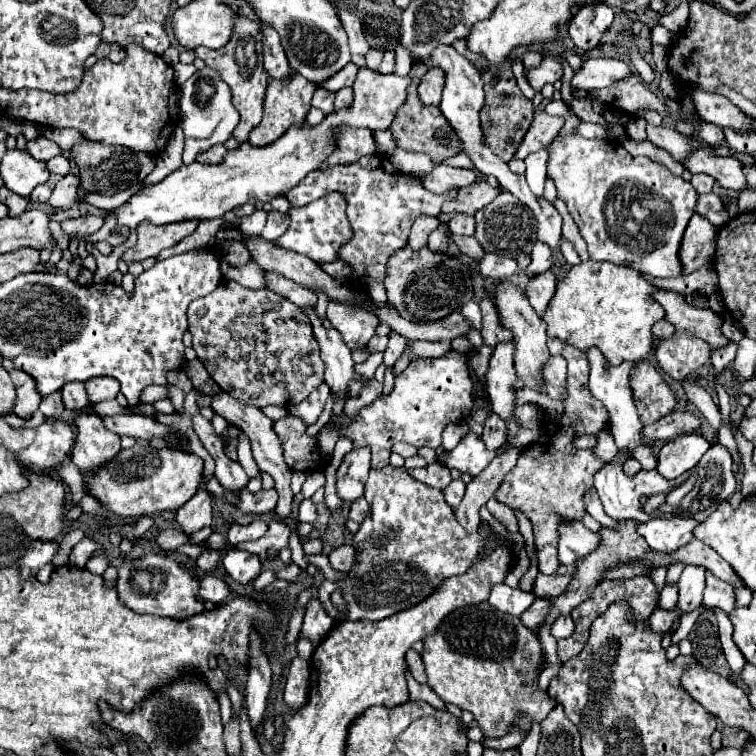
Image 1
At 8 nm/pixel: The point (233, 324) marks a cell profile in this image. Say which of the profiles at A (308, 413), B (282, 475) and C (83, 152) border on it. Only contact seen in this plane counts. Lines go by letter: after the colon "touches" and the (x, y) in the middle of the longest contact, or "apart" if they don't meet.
A: touches (307, 396)
B: touches (240, 400)
C: apart

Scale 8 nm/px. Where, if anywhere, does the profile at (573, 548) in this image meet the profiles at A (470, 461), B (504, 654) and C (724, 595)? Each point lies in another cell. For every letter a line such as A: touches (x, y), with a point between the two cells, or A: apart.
A: apart
B: apart
C: apart

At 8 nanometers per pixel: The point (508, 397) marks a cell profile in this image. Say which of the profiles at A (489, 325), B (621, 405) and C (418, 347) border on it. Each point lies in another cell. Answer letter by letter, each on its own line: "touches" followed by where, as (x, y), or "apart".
A: touches (502, 342)
B: apart
C: apart

